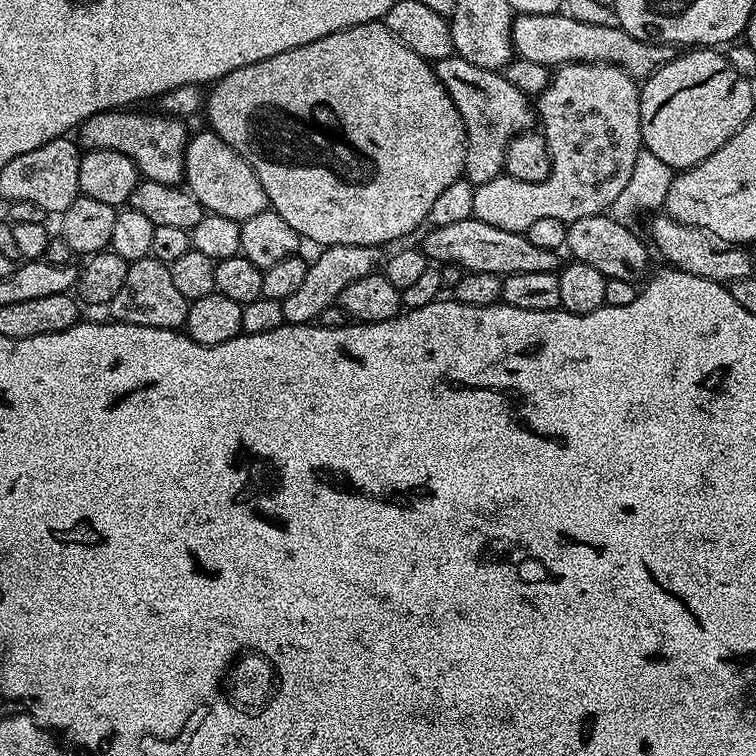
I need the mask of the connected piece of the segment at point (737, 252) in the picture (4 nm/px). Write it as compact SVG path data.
M656 214L652 220L652 240L656 248L668 259L667 263L678 272L694 274L698 278L717 280L722 285L738 278L753 275L752 256L744 246L726 246L718 234L710 234L710 230L702 230L694 226L679 224L667 214Z

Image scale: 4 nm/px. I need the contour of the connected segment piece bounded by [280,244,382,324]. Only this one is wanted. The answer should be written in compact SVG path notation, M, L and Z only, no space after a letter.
M329 244L323 249L323 252L324 257L321 260L315 261L313 259L309 263L302 286L298 286L298 290L294 290L294 294L290 294L290 298L280 301L286 324L311 324L315 322L318 314L322 314L322 310L326 310L326 306L339 301L342 290L346 290L346 286L350 286L350 282L358 282L358 278L373 275L382 260L382 252L379 247Z

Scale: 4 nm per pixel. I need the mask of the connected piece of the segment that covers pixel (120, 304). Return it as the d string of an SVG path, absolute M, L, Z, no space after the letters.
M150 255L129 263L122 287L118 289L118 294L114 294L114 298L106 308L107 311L112 311L111 319L121 324L180 330L184 328L188 317L189 303L190 301L182 298L180 291L174 287L168 264Z

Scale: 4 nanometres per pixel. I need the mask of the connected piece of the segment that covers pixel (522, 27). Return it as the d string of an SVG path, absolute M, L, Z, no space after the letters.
M519 13L512 22L512 50L519 59L538 62L549 70L562 64L617 64L626 74L647 78L678 55L670 44L639 40L612 24L578 22L567 14Z

